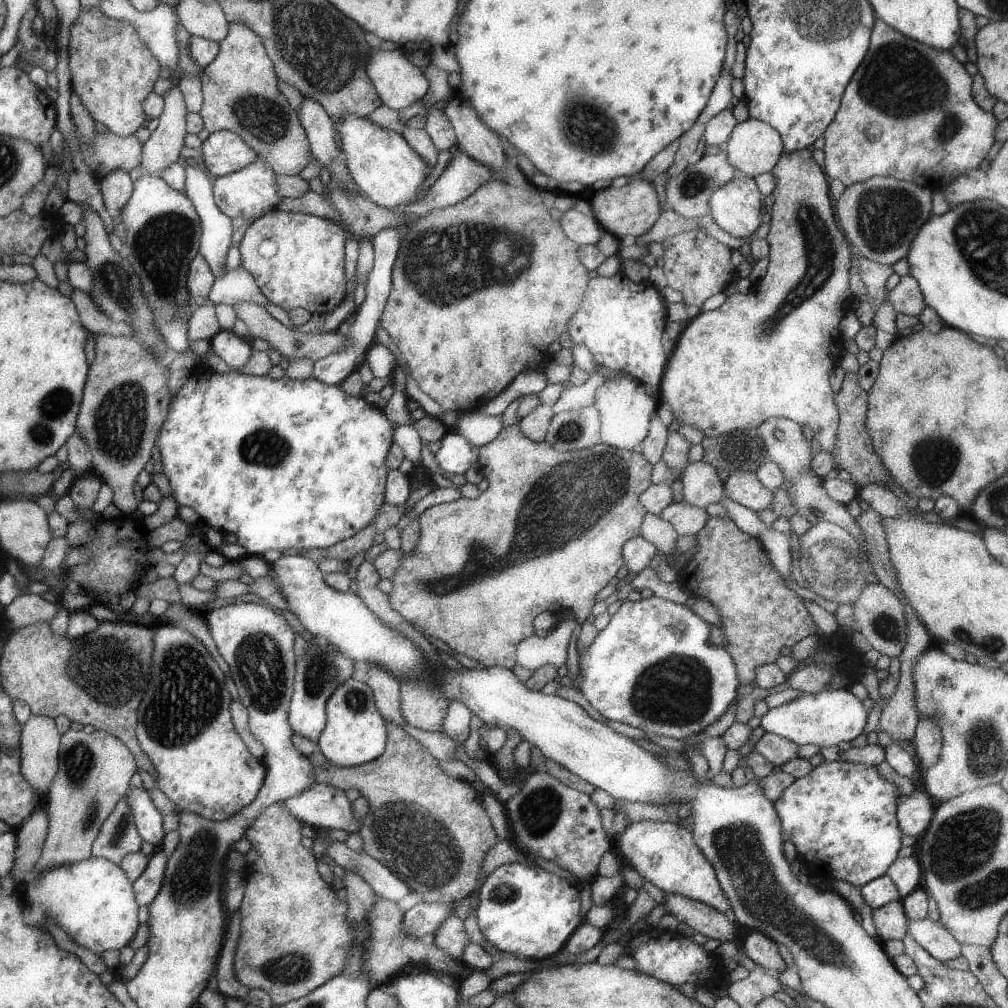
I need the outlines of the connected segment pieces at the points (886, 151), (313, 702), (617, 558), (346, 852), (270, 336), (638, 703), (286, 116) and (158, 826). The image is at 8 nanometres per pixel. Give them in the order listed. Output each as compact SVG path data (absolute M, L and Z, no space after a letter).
M877 18L877 23L873 26L872 42L868 52L843 92L841 108L838 110L836 118L829 124L828 130L823 135L825 140L823 151L825 152L824 168L826 176L829 176L832 180L838 178L846 187L854 183L864 182L873 176L881 176L892 177L937 190L950 184L951 181L956 180L964 172L977 169L980 162L986 158L992 144L994 144L994 132L997 132L998 120L994 118L992 112L980 108L978 103L974 102L970 88L972 88L972 76L968 74L964 64L960 64L950 54L949 50L935 49L923 42L911 39L886 24L886 21Z
M329 643L324 644L324 648L318 644L309 644L307 651L301 657L297 657L296 682L293 698L289 704L289 723L293 732L316 742L316 746L327 723L326 707L330 695L334 694L337 688L352 676L353 666L356 664L350 657L344 656L338 650L330 652L328 646L330 646Z
M520 424L504 427L500 434L488 444L479 448L480 456L477 465L488 479L489 486L480 493L478 498L468 500L461 497L448 503L441 503L427 508L419 515L421 528L418 546L403 558L399 570L390 579L393 590L389 601L406 620L410 621L426 636L433 636L443 640L454 652L465 654L472 660L484 664L485 667L501 666L512 669L517 662L517 647L524 639L534 635L535 629L532 621L544 611L552 611L560 616L570 610L575 612L578 620L586 621L590 616L591 608L597 600L597 594L606 585L612 583L618 570L624 564L623 548L625 543L641 534L641 524L644 515L648 512L641 504L641 494L652 484L652 467L650 461L640 450L627 451L603 442L580 450L580 452L564 452L560 454L548 441L536 442L530 440L521 429Z
M325 841L327 854L345 871L361 876L377 894L395 903L412 892L411 888L393 872L364 851L352 850L341 842Z
M237 303L234 310L237 314L237 318L246 323L248 333L251 334L252 338L263 338L266 342L269 342L270 348L276 349L289 361L306 357L307 359L316 362L318 359L328 356L328 353L345 349L347 335L342 336L337 330L330 332L325 332L324 330L320 334L299 333L296 330L287 328L284 324L274 318L274 316L270 315L264 307L254 303Z
M652 595L650 598L641 599L638 601L625 600L618 608L618 611L611 616L609 624L598 634L592 641L592 644L579 655L579 668L580 674L583 676L581 692L590 704L605 715L608 720L616 721L619 723L626 723L627 725L642 729L645 733L659 734L671 739L685 740L687 736L696 734L704 730L706 726L718 720L730 703L738 697L738 677L736 676L736 662L730 658L731 654L726 652L725 646L714 646L710 642L708 646L708 634L712 632L712 626L704 622L696 612L692 612L690 608L682 606L682 604L675 603L674 601L666 600L665 598Z
M234 23L230 34L219 43L219 53L216 58L202 69L201 86L203 106L199 113L203 118L203 128L213 133L228 129L238 133L270 165L278 175L298 175L308 166L310 160L310 141L308 133L298 124L298 109L289 103L289 99L280 88L274 68L273 59L265 49L264 41L249 25Z
M134 787L130 789L127 799L134 812L137 831L141 833L144 841L159 848L165 835L162 829L164 816L154 804L153 797L144 787Z

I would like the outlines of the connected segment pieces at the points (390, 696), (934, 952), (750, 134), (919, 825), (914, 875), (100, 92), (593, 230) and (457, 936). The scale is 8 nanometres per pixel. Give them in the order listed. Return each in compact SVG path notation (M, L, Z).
M368 665L368 681L366 684L376 693L377 707L385 722L402 727L406 724L401 711L401 684L399 680L386 669L376 665Z
M929 916L909 921L907 932L926 952L943 963L961 955L961 943L940 921L933 920Z
M750 116L744 122L737 123L724 145L730 164L738 170L738 173L742 172L742 174L753 178L763 172L771 172L780 162L781 155L784 154L784 141L781 133L773 125Z
M914 789L909 796L902 795L897 805L897 819L904 834L916 837L928 830L935 812L926 792Z
M915 855L898 857L887 873L894 881L901 900L922 884L922 869Z
M99 6L90 12L83 12L71 29L70 68L72 70L73 91L78 91L96 121L102 122L112 132L129 137L138 128L145 126L148 114L144 109L145 99L154 90L154 83L160 76L161 64L150 52L148 45L138 34L131 22L112 18Z
M575 209L566 211L560 222L565 233L580 246L596 245L603 231L594 215L585 215Z
M453 914L445 918L433 936L441 949L457 959L464 955L465 948L470 944L463 920Z

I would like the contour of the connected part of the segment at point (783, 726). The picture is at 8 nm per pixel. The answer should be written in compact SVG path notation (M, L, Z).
M848 688L828 689L819 693L802 693L790 702L769 708L761 718L761 727L765 732L786 737L798 746L816 744L823 749L861 735L868 720L866 711L864 704Z

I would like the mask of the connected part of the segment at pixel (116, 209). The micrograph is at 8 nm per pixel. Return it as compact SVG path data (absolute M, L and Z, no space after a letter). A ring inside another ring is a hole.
M124 169L113 171L105 179L102 180L101 184L105 206L108 208L108 211L116 223L122 222L120 218L124 214L126 205L130 202L130 195L133 191L133 181L130 179L129 172Z

